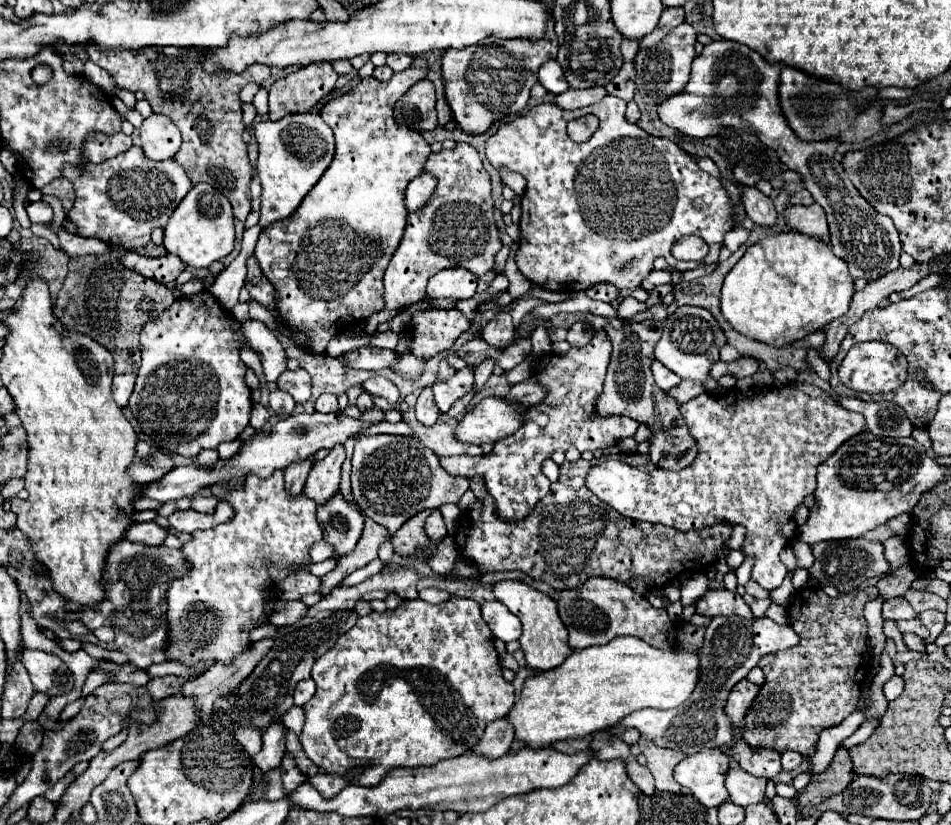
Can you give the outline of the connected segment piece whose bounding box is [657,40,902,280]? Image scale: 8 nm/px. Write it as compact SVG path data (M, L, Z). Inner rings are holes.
M714 40L694 58L686 92L658 104L657 114L666 126L692 138L712 138L718 136L722 128L738 128L738 132L750 132L758 136L762 144L774 148L778 158L802 176L802 184L812 194L814 202L824 208L830 226L832 252L848 264L852 278L878 280L886 272L898 268L902 248L894 222L888 216L878 214L848 180L844 168L834 158L838 142L826 140L802 144L802 140L790 132L790 124L786 124L782 110L778 108L780 70L778 64L768 64L758 52L738 42Z

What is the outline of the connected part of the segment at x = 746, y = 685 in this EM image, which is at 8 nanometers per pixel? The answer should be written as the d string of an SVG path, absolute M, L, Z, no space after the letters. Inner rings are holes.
M742 680L740 684L736 684L726 700L726 716L730 720L730 726L732 730L742 730L742 720L750 708L750 704L754 702L754 698L758 696L758 686L748 682L748 680Z

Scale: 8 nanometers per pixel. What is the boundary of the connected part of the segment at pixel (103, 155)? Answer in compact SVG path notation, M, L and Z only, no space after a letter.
M118 132L114 136L92 134L90 140L86 140L86 144L84 144L82 156L88 162L100 164L100 162L106 162L106 160L110 160L110 158L126 152L130 146L132 146L132 138L126 136L126 134L122 134L122 132Z

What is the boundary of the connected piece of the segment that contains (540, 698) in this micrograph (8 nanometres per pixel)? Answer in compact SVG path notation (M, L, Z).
M620 636L614 638L610 644L594 646L586 650L574 650L558 668L548 672L538 672L536 676L524 682L524 690L520 700L514 704L510 714L506 716L514 730L516 738L524 740L530 748L548 748L552 742L588 736L598 730L608 730L618 724L624 716L640 708L656 708L656 710L670 710L678 708L682 702L690 698L700 678L700 660L698 652L692 650L658 650L648 646L646 642Z

